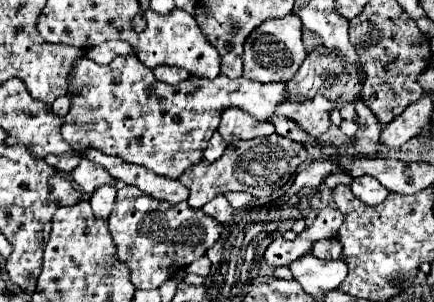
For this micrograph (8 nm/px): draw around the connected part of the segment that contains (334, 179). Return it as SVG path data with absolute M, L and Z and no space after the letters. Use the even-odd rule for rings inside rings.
M333 173L325 179L325 185L329 187L329 189L333 189L335 185L351 185L351 181L353 181L353 177L351 175L345 173Z

